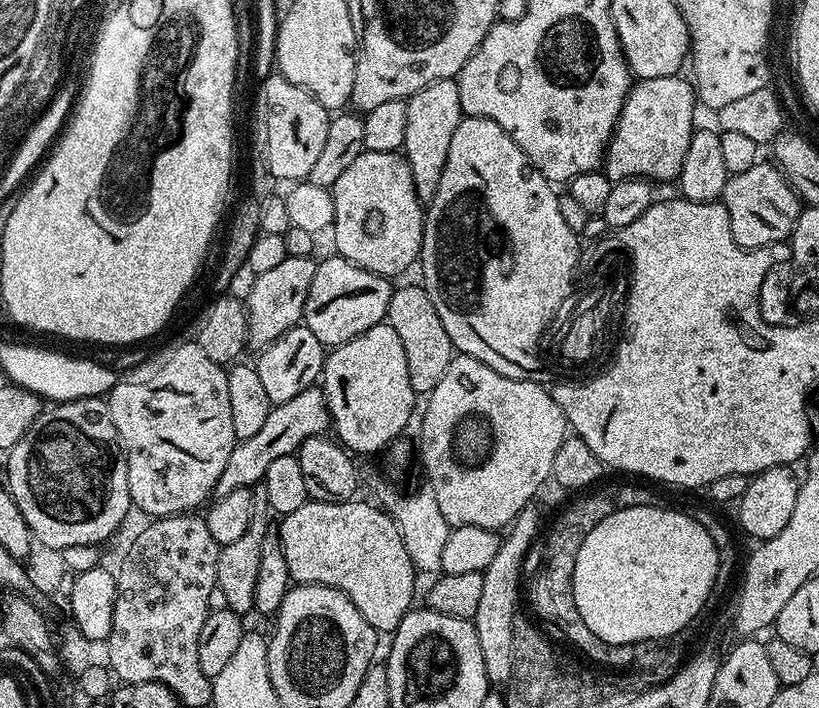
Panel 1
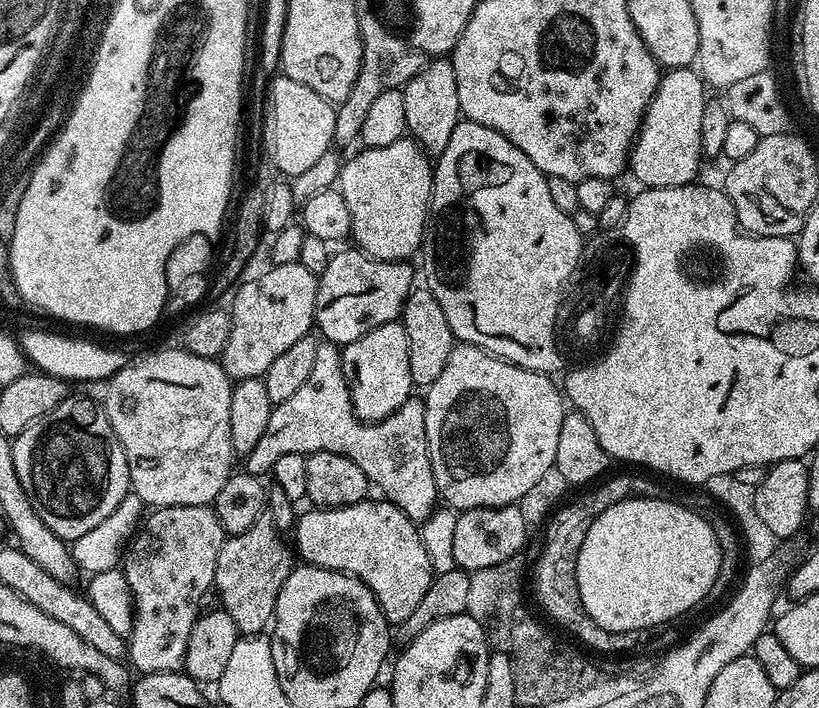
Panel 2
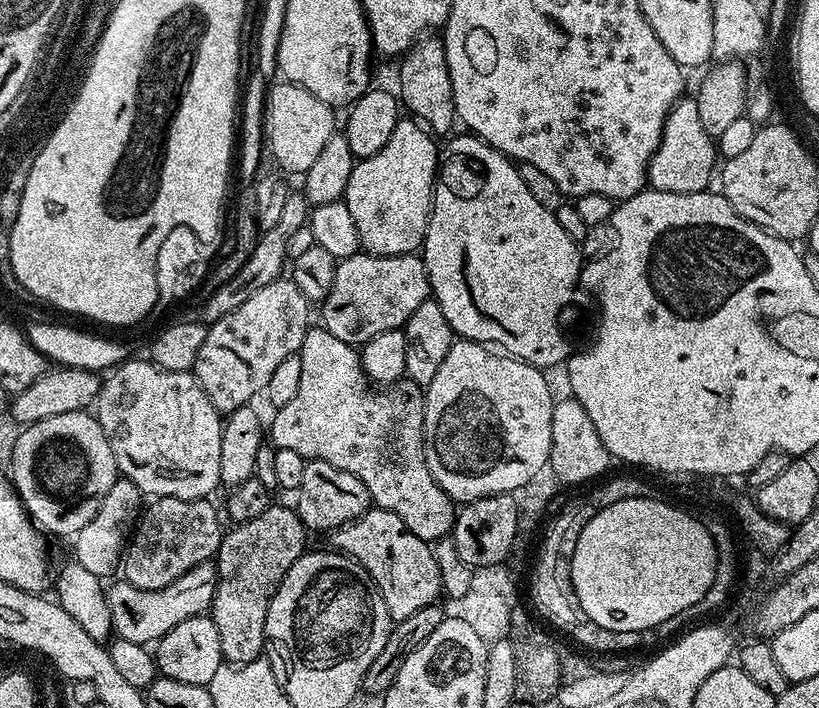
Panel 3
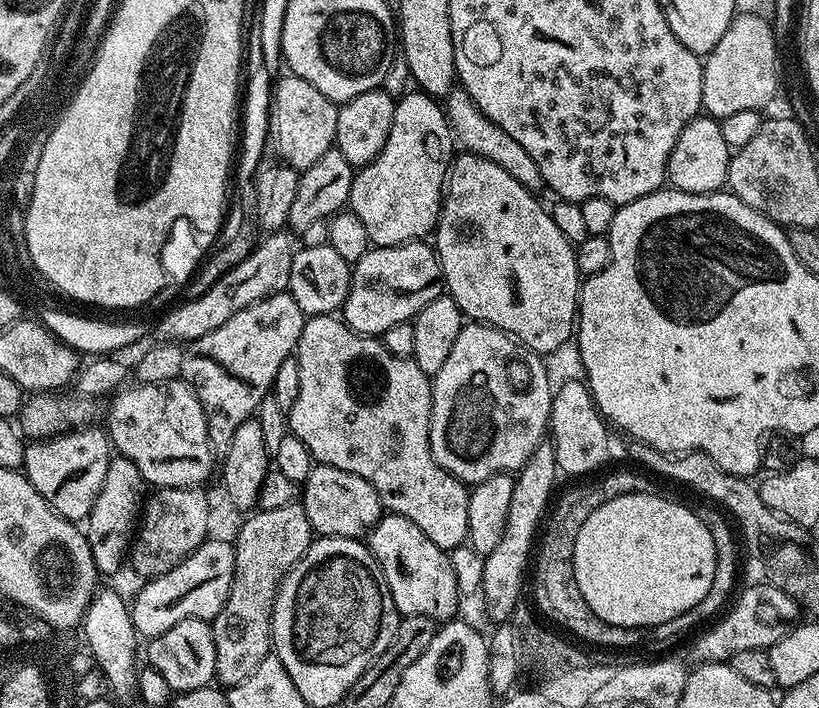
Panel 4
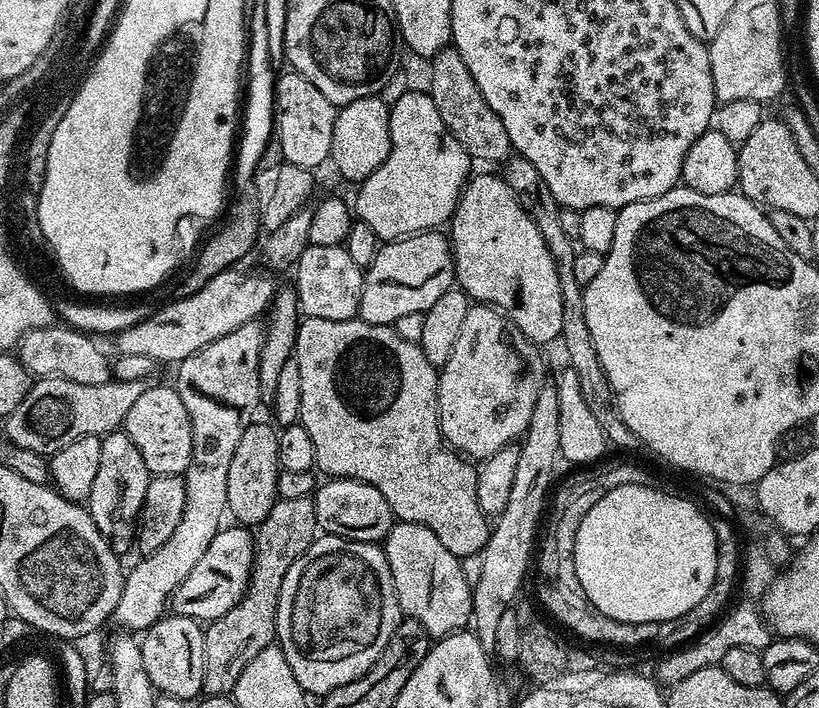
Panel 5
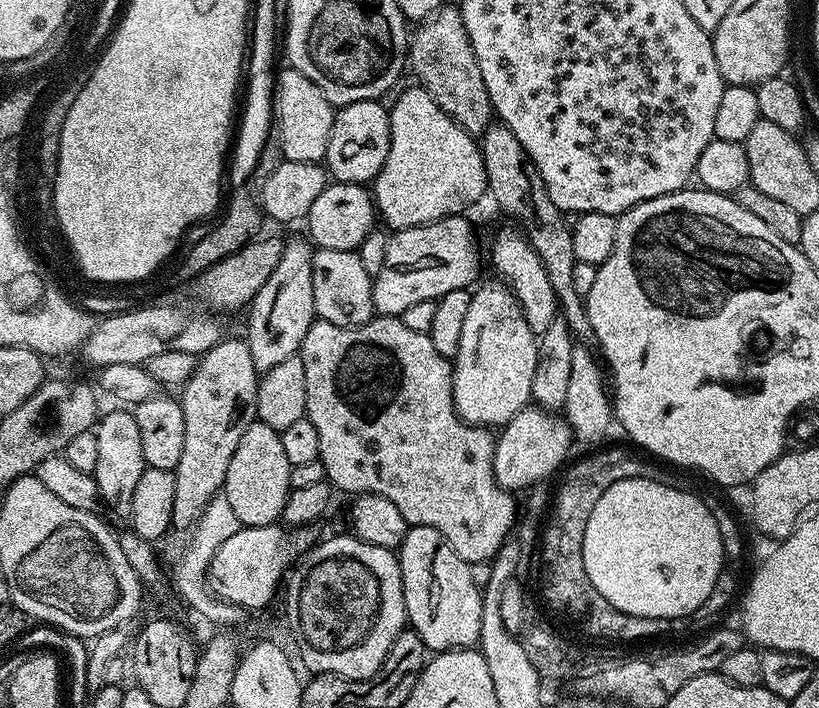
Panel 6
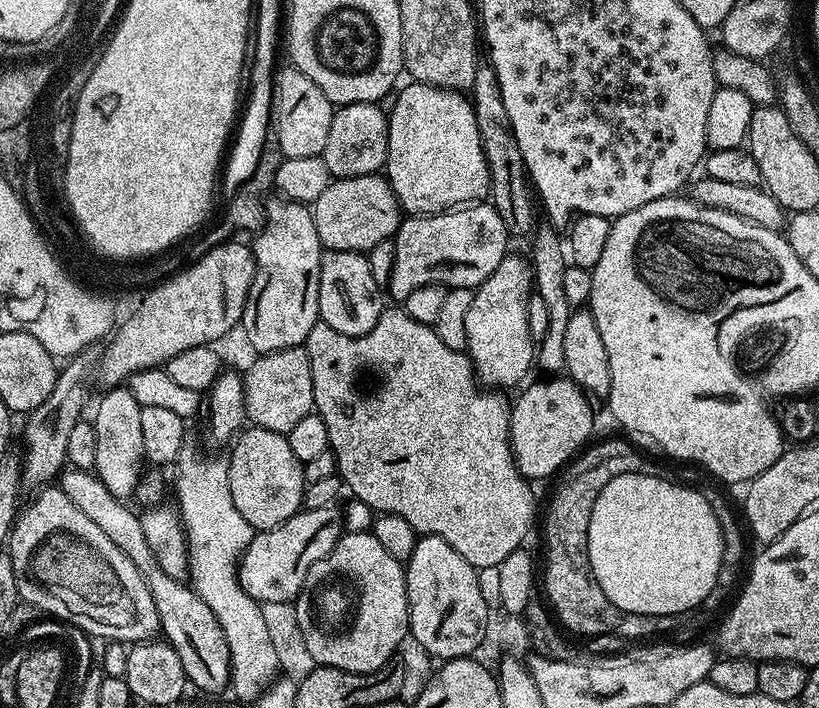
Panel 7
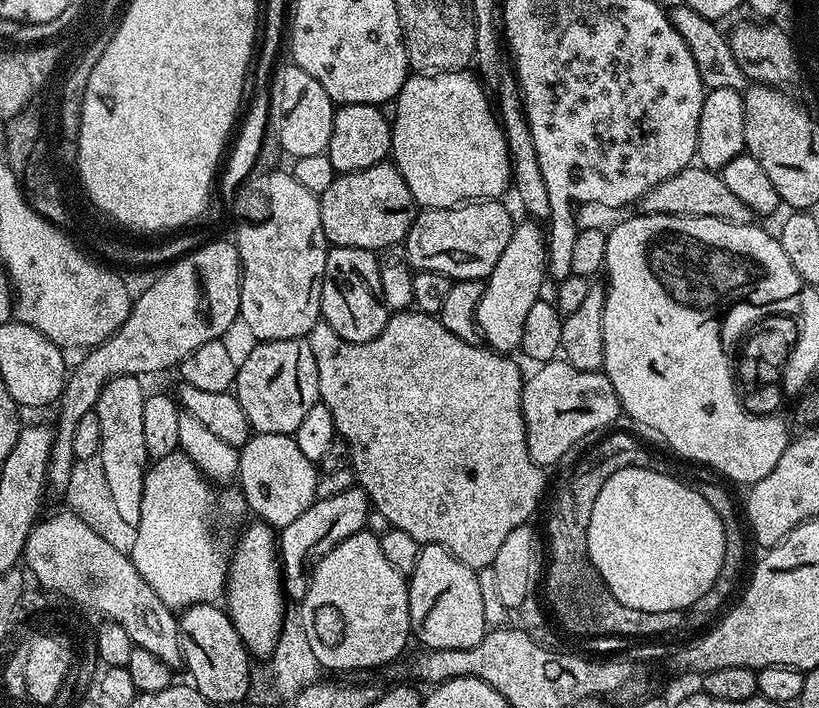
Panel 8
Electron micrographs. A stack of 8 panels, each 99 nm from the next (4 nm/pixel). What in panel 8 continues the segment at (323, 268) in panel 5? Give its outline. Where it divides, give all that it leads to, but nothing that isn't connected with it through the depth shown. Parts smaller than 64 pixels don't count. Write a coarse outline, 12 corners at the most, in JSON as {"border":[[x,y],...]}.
{"border":[[329,247],[320,315],[343,340],[386,326],[377,253]]}

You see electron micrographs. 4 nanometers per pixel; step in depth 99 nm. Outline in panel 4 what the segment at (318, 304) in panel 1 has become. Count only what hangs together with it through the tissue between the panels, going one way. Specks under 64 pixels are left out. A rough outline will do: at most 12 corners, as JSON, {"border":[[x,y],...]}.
{"border":[[428,242],[369,247],[342,319],[383,337],[442,295]]}

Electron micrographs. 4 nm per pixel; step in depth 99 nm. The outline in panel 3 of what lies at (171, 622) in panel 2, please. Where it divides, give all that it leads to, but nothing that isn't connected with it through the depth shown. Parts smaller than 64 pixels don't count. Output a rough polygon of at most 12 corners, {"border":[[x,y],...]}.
{"border":[[157,496],[122,556],[136,588],[165,588],[222,539],[211,499]]}

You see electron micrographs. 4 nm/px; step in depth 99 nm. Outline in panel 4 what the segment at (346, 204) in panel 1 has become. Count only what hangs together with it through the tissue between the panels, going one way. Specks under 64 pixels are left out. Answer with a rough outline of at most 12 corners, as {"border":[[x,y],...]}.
{"border":[[396,100],[347,207],[377,248],[433,231],[454,137],[445,109]]}

